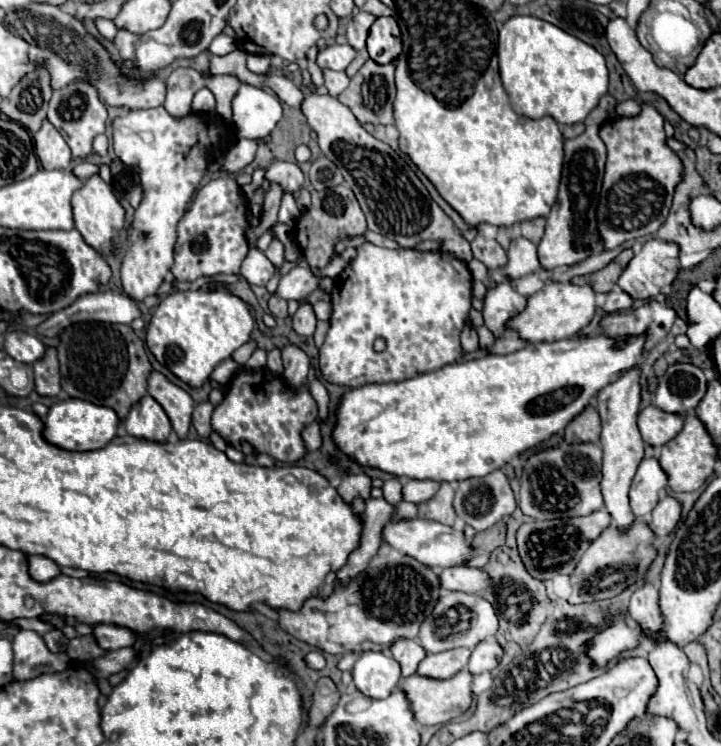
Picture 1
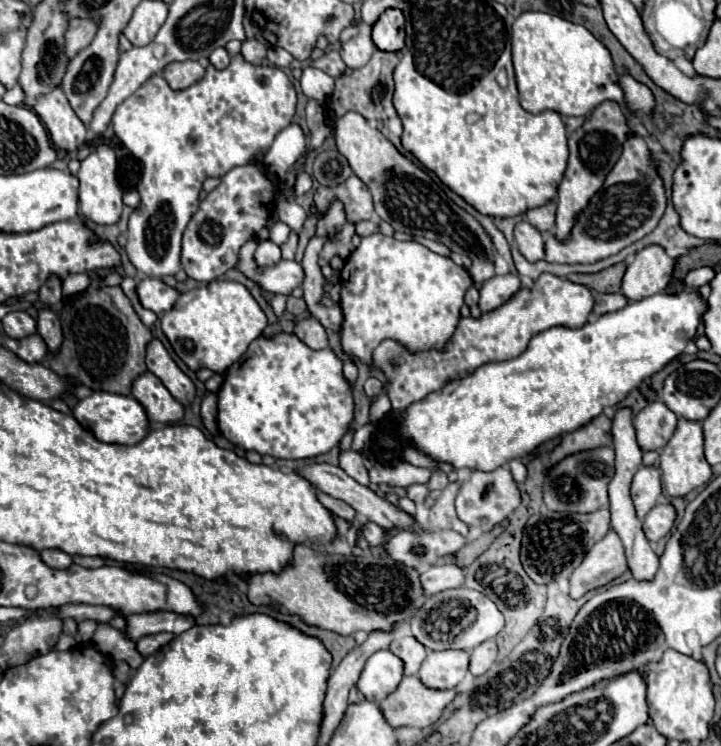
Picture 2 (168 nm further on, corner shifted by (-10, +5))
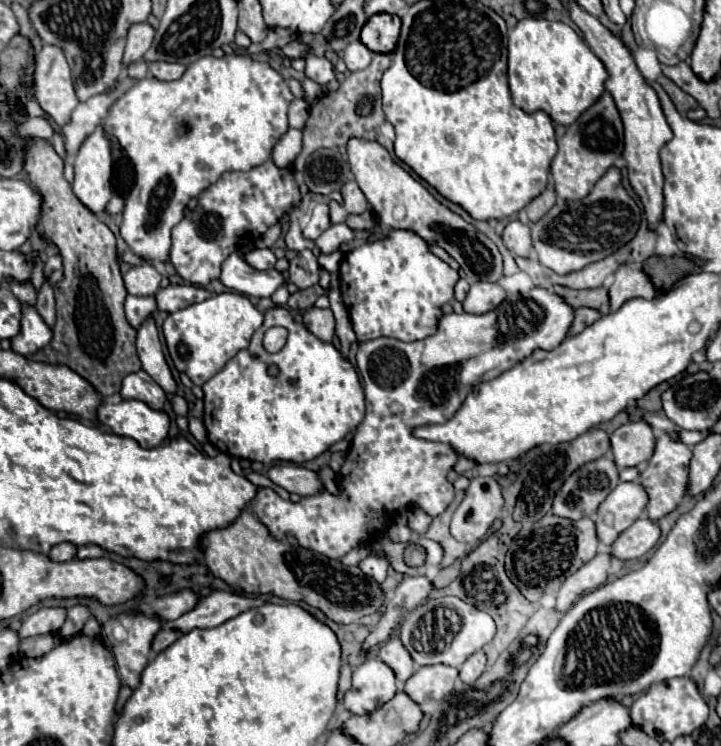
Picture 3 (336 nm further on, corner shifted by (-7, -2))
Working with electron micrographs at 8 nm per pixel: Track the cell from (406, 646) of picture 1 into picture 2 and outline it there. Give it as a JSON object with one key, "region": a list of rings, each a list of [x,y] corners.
{"region":[[[411,634],[391,642],[391,652],[405,662],[407,676],[417,674],[421,668],[421,662],[427,656],[427,648],[423,648],[423,644],[419,644],[419,640],[415,640],[415,636],[411,636]]]}

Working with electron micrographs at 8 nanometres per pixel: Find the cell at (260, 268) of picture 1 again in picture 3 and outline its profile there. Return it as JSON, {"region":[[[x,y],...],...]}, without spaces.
{"region":[[[254,249],[254,251],[248,251],[244,255],[244,261],[254,269],[264,271],[264,269],[272,269],[274,267],[276,257],[274,257],[274,253],[270,249]]]}

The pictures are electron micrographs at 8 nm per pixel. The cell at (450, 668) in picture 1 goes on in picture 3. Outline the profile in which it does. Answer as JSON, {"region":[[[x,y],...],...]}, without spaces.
{"region":[[[448,665],[418,667],[416,673],[404,683],[402,691],[414,703],[424,703],[428,699],[440,701],[454,689],[456,679],[458,679],[458,671]]]}

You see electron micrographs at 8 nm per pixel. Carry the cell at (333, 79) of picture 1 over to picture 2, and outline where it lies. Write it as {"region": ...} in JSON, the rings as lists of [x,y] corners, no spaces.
{"region":[[[337,50],[325,52],[325,56],[321,56],[319,60],[313,60],[311,66],[323,70],[323,72],[329,74],[331,78],[339,78],[339,76],[343,76],[343,74],[345,74],[345,68],[347,68],[345,62],[341,60],[341,56],[339,56]]]}

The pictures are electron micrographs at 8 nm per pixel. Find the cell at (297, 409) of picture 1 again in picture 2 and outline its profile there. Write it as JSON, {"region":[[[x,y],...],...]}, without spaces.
{"region":[[[277,334],[275,338],[259,336],[255,344],[249,346],[245,356],[227,370],[227,378],[219,388],[217,398],[217,426],[221,434],[231,444],[245,450],[255,450],[261,456],[269,454],[273,458],[299,460],[327,454],[339,444],[347,432],[347,426],[353,422],[353,394],[341,372],[341,360],[331,348],[315,352],[299,342],[293,334]]]}

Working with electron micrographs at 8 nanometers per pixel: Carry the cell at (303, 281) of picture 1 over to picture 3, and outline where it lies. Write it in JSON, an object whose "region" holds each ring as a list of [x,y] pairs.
{"region":[[[232,253],[222,263],[222,273],[218,279],[224,287],[254,297],[270,297],[284,283],[282,273],[278,273],[276,269],[256,271],[238,253]]]}

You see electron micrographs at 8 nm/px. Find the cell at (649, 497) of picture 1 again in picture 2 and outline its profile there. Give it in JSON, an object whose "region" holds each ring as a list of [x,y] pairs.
{"region":[[[641,466],[633,476],[631,496],[639,518],[645,518],[647,512],[657,504],[657,498],[663,494],[661,472],[655,466]]]}

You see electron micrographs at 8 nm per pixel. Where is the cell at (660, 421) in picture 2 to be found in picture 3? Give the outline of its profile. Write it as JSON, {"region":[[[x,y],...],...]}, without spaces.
{"region":[[[644,421],[626,423],[610,435],[614,463],[618,465],[618,469],[646,463],[652,457],[654,443],[656,439],[652,435],[652,429]]]}

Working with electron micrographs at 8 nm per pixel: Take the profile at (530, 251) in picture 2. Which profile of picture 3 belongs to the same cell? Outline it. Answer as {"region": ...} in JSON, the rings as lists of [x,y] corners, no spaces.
{"region":[[[510,221],[504,231],[502,231],[502,239],[508,251],[512,251],[518,257],[528,257],[530,249],[532,249],[532,241],[530,241],[530,227],[520,223],[520,221]]]}

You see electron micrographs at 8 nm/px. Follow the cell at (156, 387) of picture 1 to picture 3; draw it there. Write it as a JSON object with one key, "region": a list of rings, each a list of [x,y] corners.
{"region":[[[148,315],[140,327],[136,329],[136,347],[138,355],[142,361],[142,369],[166,391],[166,393],[176,393],[176,383],[172,379],[170,367],[164,359],[164,351],[158,339],[158,329],[156,321],[152,315]]]}

